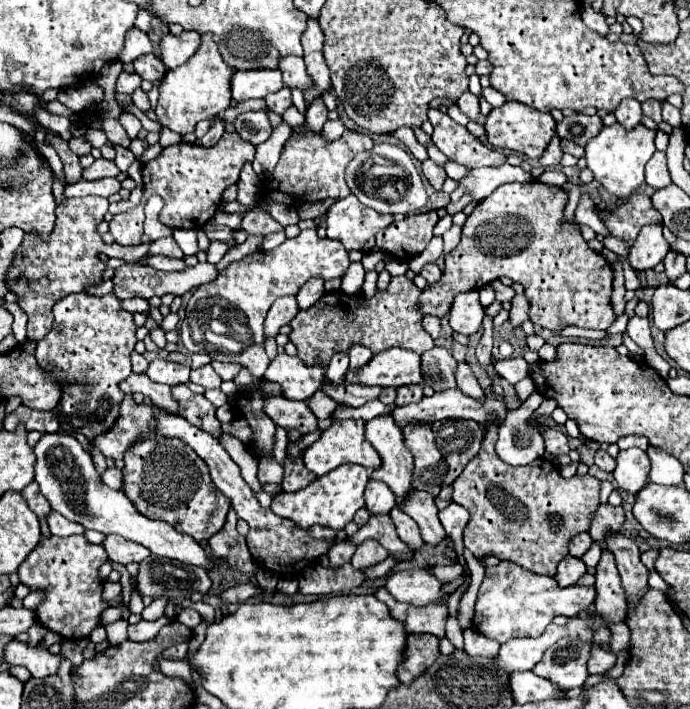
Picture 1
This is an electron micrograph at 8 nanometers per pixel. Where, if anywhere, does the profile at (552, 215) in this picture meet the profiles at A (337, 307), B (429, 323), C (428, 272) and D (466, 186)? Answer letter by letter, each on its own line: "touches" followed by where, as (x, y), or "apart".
A: touches (418, 305)
B: touches (432, 315)
C: touches (437, 280)
D: touches (504, 183)

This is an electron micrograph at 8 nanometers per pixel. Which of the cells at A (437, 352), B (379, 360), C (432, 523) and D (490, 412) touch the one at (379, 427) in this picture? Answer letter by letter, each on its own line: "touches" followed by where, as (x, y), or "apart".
A: apart
B: apart
C: touches (405, 498)
D: touches (394, 421)

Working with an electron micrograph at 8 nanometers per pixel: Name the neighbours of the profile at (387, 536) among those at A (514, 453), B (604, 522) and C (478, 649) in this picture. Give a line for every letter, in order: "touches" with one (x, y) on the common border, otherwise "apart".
A: apart
B: apart
C: apart

